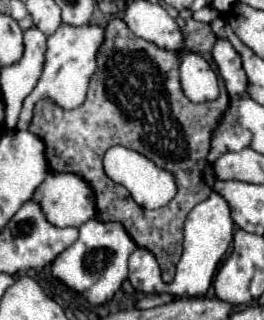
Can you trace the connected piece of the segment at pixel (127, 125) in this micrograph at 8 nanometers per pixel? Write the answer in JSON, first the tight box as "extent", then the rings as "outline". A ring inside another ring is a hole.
{"extent":[29,17,231,283],"outline":[[[115,17],[105,27],[105,39],[97,51],[97,69],[91,77],[85,103],[73,111],[63,111],[49,99],[43,99],[35,105],[29,125],[29,131],[45,143],[49,171],[83,177],[95,193],[97,219],[121,223],[137,247],[151,251],[159,261],[165,283],[173,281],[183,253],[183,223],[187,213],[211,193],[211,187],[203,181],[203,169],[211,151],[213,131],[231,103],[223,81],[219,87],[221,95],[215,101],[191,103],[183,95],[181,103],[179,55],[137,37],[123,19]],[[115,145],[145,151],[145,157],[157,167],[163,167],[171,175],[181,175],[177,195],[165,207],[149,211],[149,219],[131,199],[129,191],[113,183],[103,171],[103,155]]]}

